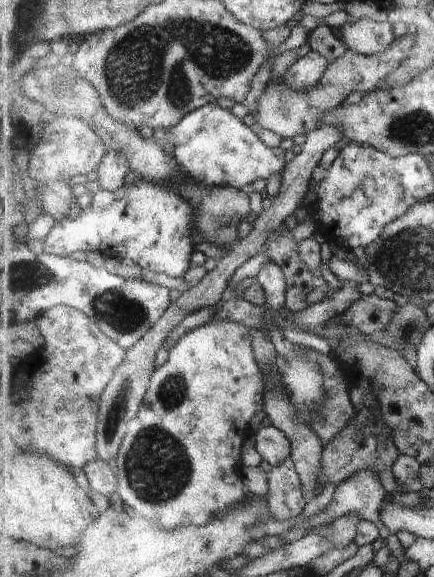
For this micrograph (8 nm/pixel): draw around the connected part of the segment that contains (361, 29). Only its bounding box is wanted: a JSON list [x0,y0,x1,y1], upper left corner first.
[340,18,397,55]

